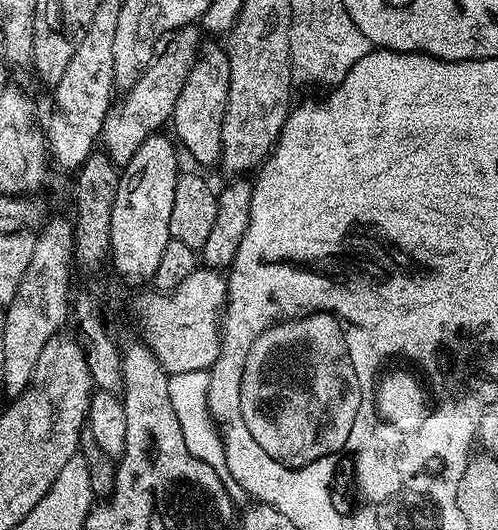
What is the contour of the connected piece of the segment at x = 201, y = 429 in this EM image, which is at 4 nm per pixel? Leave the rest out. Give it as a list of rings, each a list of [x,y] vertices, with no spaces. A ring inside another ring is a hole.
[[[206,370],[198,372],[178,372],[168,379],[170,388],[170,404],[174,404],[174,416],[178,416],[178,425],[182,428],[182,440],[186,440],[186,448],[190,456],[198,456],[202,464],[210,464],[214,472],[218,472],[218,480],[222,480],[222,488],[231,496],[233,503],[241,504],[249,501],[249,494],[230,476],[230,468],[226,464],[224,442],[208,407],[208,389],[210,388],[210,373]]]

